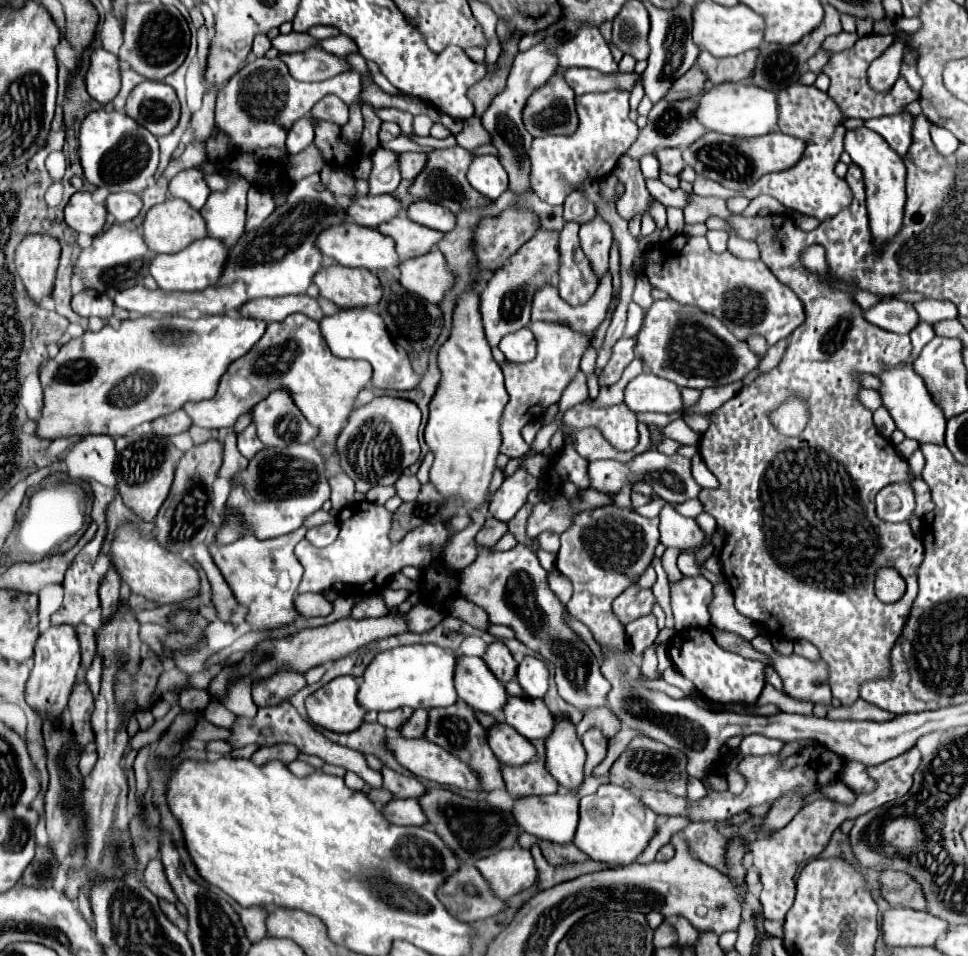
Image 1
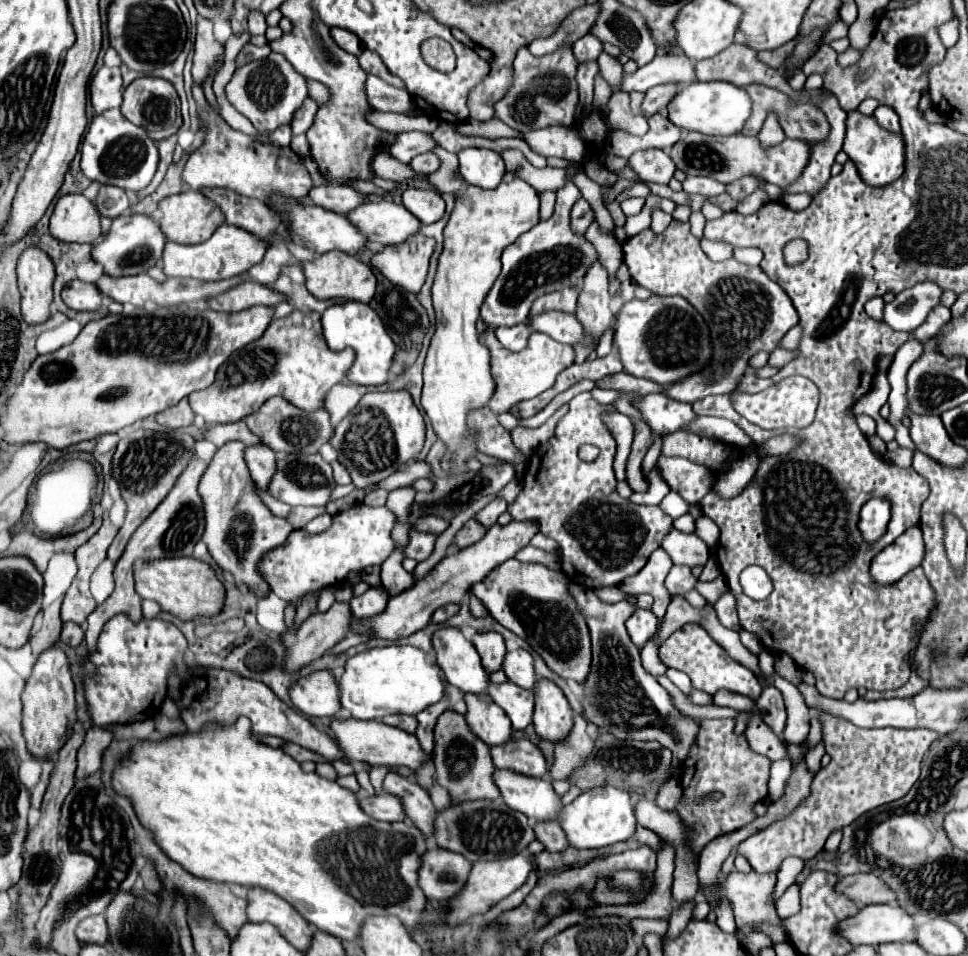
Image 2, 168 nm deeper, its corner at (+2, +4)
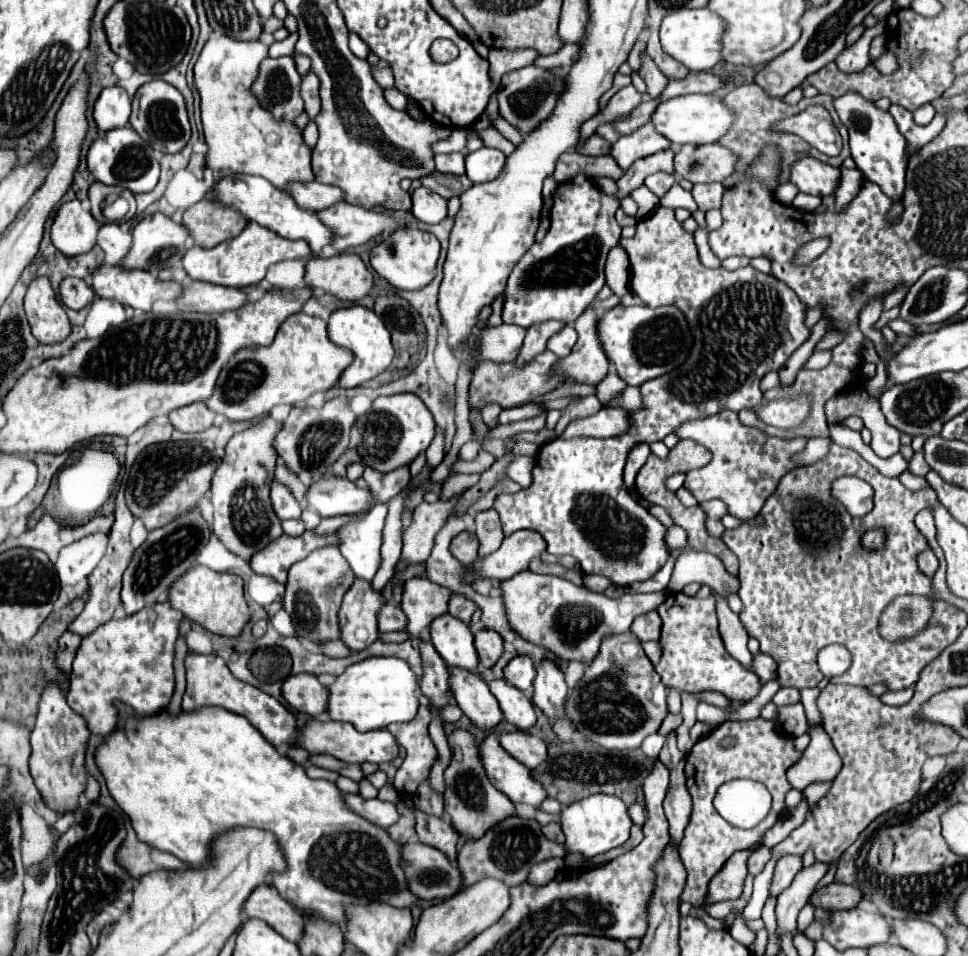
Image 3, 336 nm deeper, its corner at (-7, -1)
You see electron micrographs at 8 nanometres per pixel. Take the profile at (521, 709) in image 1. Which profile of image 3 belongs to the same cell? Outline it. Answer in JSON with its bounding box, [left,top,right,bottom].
[489,679,537,731]

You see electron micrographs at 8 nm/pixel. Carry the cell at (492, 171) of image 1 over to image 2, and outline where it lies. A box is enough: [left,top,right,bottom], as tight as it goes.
[458,148,506,188]

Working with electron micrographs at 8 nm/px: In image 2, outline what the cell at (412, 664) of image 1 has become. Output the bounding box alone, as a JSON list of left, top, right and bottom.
[338,644,446,720]

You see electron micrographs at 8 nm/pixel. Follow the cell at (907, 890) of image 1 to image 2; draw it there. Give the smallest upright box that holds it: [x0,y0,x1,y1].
[838,872,896,908]

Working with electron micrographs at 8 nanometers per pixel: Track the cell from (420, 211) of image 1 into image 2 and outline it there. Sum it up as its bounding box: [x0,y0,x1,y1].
[402,188,446,224]

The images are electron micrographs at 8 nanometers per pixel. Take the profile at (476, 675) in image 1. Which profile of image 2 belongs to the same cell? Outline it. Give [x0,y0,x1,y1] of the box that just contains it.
[432,628,490,694]

